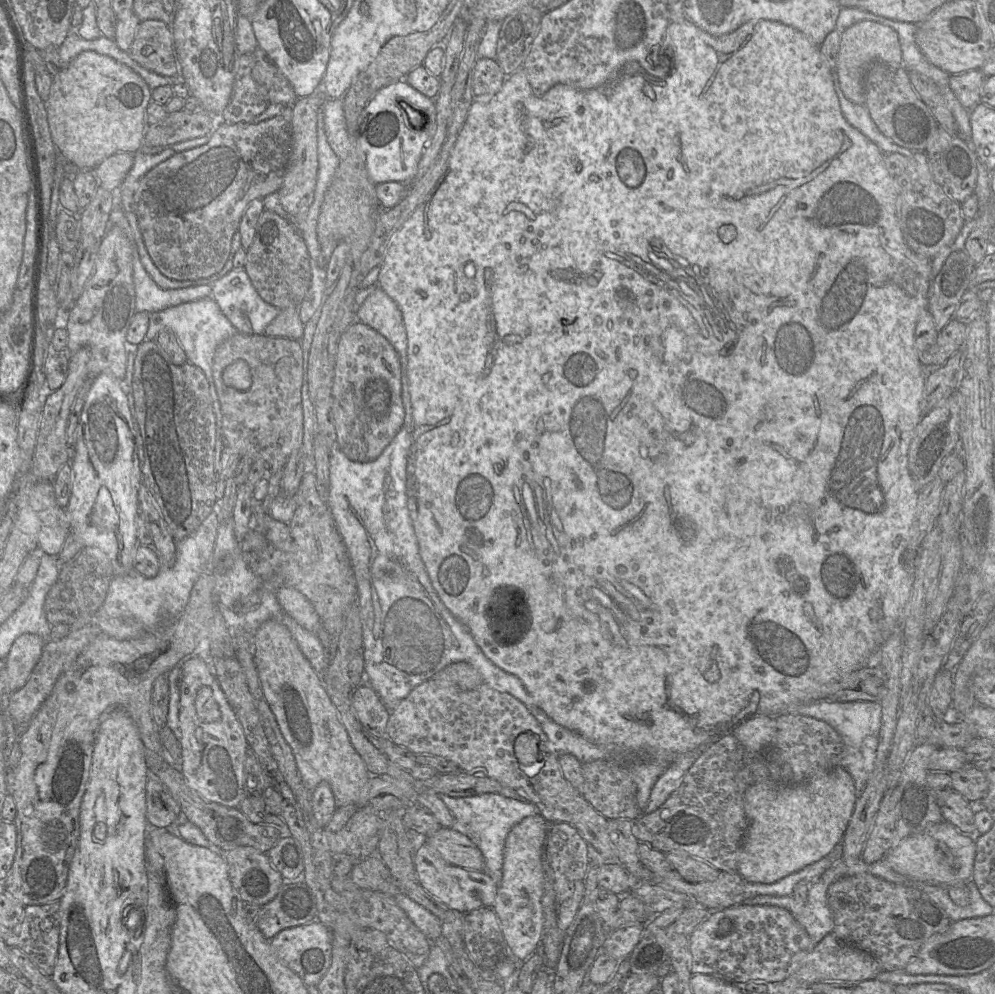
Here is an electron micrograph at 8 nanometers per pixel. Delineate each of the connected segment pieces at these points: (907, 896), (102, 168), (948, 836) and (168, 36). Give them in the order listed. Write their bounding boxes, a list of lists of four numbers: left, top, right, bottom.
[[827,873,952,970],[93,153,134,193],[885,820,976,887],[127,20,179,76]]

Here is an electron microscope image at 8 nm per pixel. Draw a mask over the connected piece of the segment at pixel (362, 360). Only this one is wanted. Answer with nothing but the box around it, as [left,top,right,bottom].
[331,321,404,461]

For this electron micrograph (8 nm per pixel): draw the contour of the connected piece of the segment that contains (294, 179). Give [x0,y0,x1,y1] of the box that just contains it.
[278,80,326,222]

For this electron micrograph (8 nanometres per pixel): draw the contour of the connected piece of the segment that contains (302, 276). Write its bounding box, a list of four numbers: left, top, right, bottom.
[244,209,311,310]

